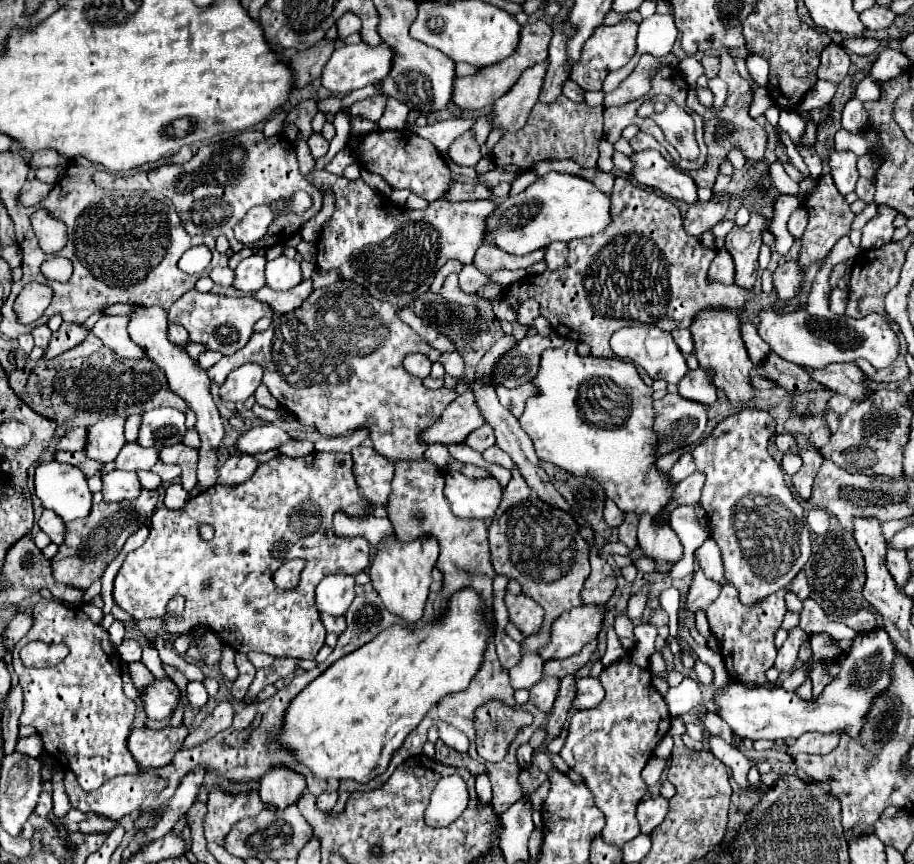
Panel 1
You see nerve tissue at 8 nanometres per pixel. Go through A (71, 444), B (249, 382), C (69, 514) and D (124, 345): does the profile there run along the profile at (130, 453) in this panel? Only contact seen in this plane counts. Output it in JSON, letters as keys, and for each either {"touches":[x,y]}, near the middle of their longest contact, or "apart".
{"A":"apart","B":"apart","C":"apart","D":"apart"}

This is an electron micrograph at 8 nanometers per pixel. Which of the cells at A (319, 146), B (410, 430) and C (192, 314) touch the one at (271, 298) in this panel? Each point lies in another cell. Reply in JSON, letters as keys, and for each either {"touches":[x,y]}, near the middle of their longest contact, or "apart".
{"A":"apart","B":{"touches":[295,308]},"C":{"touches":[263,302]}}

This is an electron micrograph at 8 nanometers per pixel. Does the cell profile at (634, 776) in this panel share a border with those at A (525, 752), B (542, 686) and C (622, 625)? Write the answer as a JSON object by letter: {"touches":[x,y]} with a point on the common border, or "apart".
{"A":"apart","B":"apart","C":{"touches":[633,634]}}

